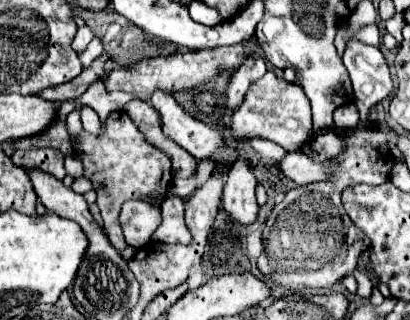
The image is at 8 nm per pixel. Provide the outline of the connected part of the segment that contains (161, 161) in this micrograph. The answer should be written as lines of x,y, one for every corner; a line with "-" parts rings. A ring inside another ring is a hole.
111,112
107,122
105,136
93,136
89,132
81,132
73,138
75,156
83,162
83,176
93,182
93,190
97,192
97,206
103,216
105,232
111,244
121,252
127,248
123,242
121,226
119,226
119,210
125,200
147,200
151,206
161,206
161,196
169,188
173,174
171,174
171,160
161,150
151,146
143,134
135,128
131,118
125,112
-
151,192
159,192
159,198
153,198

